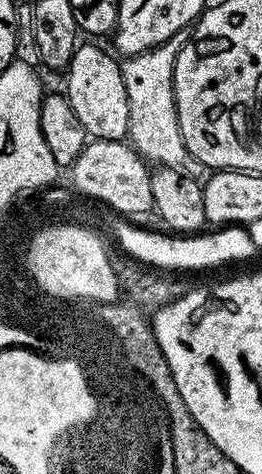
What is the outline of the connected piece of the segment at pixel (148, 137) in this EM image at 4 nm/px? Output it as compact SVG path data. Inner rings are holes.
M175 33L158 47L133 57L124 57L120 70L126 83L126 99L130 103L130 123L127 140L144 161L159 167L165 165L180 173L184 179L200 179L205 176L206 166L196 161L182 139L178 127L178 115L174 103L174 63L178 51L188 41L188 33Z

